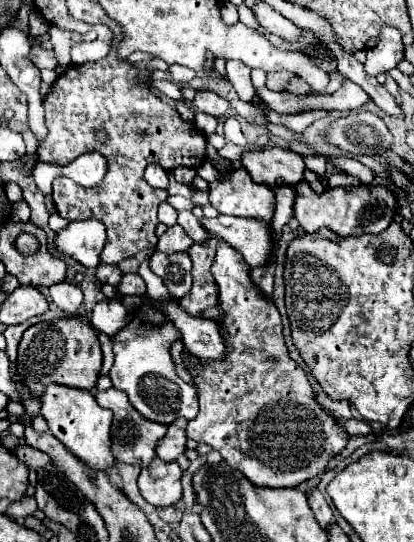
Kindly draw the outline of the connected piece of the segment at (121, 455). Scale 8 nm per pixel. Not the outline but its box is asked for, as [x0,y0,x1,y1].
[95,389,167,467]

